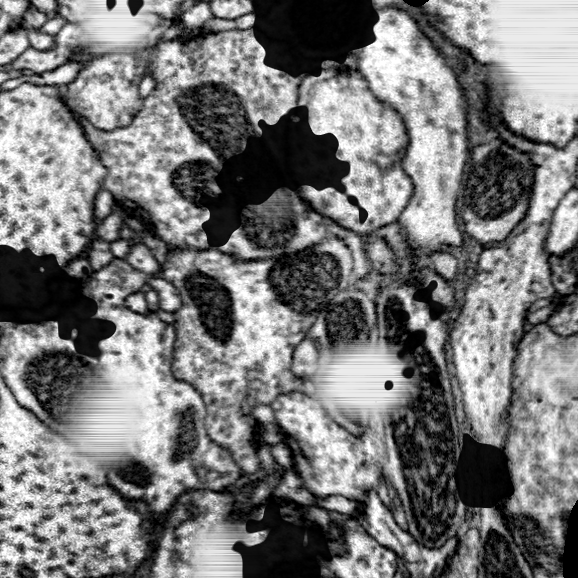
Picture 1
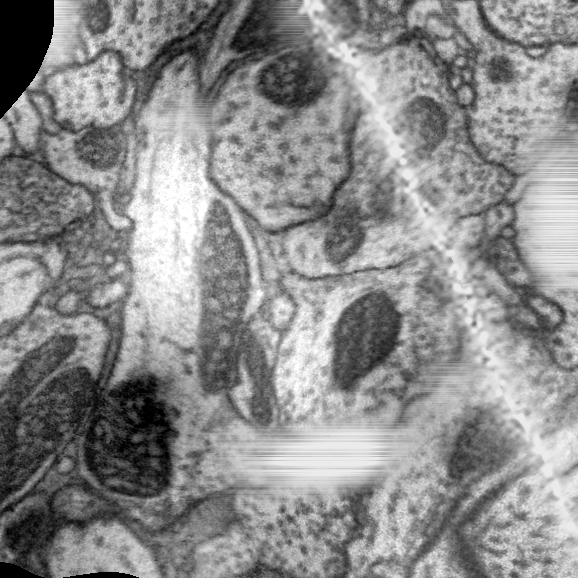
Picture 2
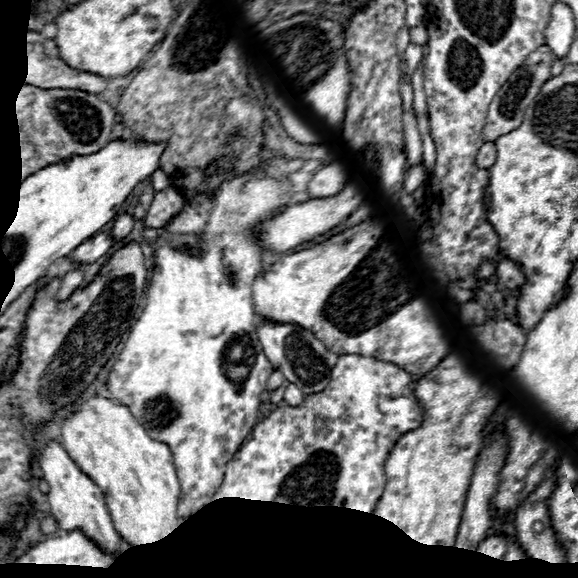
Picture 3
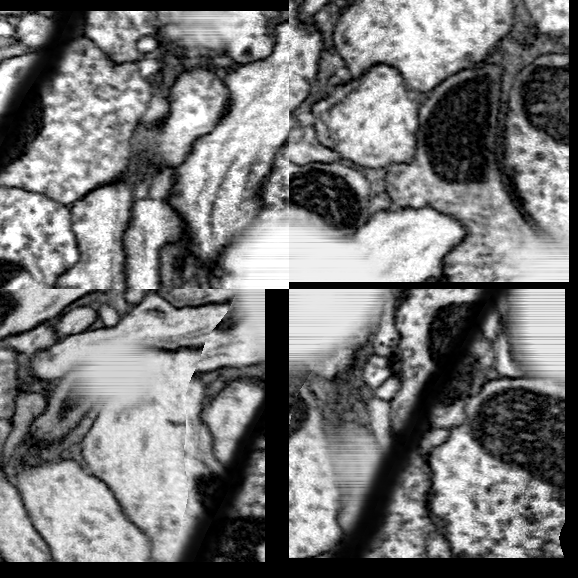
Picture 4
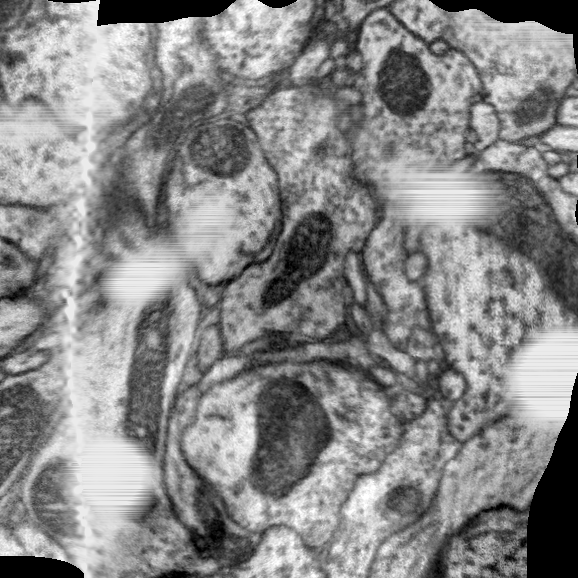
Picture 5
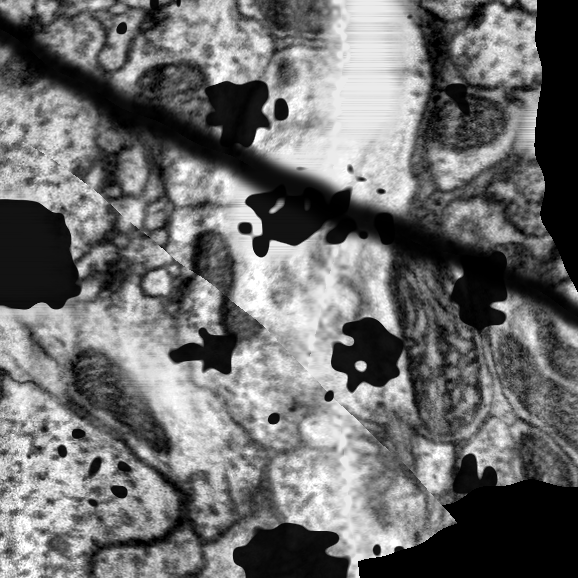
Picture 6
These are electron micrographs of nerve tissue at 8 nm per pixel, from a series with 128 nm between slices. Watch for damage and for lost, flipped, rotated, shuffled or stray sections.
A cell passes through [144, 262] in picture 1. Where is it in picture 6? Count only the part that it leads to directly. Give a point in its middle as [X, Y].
[132, 165]

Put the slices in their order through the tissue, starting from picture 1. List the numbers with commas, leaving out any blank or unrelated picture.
1, 6, 2, 5, 3, 4

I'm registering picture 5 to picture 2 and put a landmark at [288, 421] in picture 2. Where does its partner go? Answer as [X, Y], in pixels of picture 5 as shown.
[229, 504]

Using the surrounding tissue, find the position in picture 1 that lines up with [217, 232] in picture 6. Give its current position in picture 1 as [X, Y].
[223, 290]

